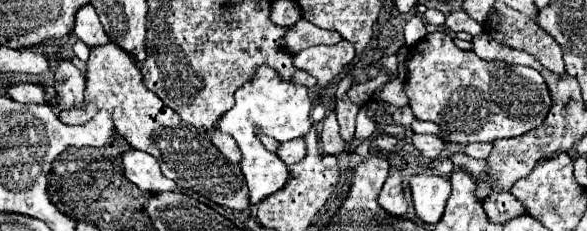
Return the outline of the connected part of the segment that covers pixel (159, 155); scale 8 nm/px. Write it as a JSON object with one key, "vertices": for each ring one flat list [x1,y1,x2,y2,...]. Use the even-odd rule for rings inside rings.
{"vertices":[[113,43,91,49,87,61,85,105,79,111,61,111,59,119,69,125,83,125,97,113,97,109,107,109,115,121,119,135,133,149,153,155,161,165,161,173,173,179,179,189,195,191,217,205,237,211,243,211,251,205,249,189,241,169,227,159,223,161,223,155,209,141,207,133,193,129,191,125,181,121,181,117,173,109,165,109,165,103,155,93,145,89,141,71,135,61,131,61,131,57]]}

